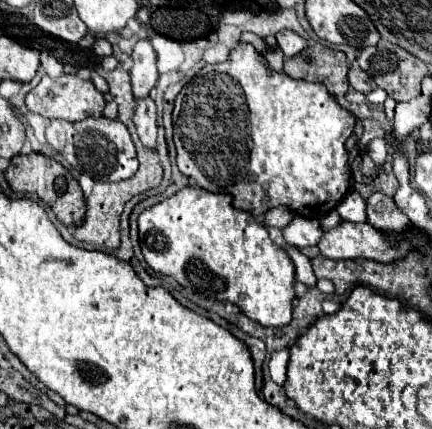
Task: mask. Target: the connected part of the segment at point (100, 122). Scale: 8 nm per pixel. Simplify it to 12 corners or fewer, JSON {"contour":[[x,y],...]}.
{"contour":[[52,119],[46,141],[78,173],[122,181],[138,169],[120,119]]}

